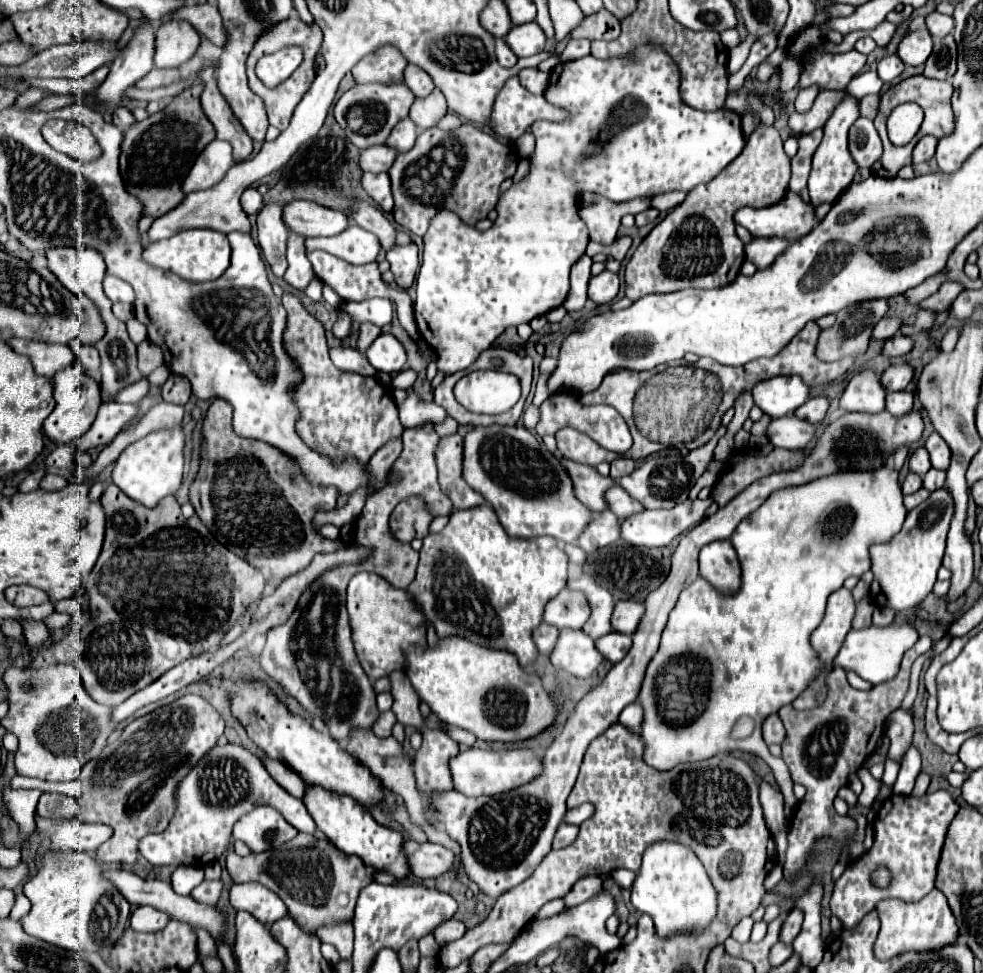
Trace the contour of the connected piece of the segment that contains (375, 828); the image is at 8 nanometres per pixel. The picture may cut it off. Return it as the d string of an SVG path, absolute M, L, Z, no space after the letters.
M308 785L302 801L304 801L310 817L314 819L316 827L340 851L346 851L348 855L358 855L366 865L370 865L378 871L384 869L386 873L396 875L398 879L404 879L408 875L408 863L406 863L406 855L402 851L404 835L400 831L392 831L392 829L378 825L370 817L370 813L362 805L358 805L358 801L354 801L350 795L340 795L340 793L332 793L318 785Z

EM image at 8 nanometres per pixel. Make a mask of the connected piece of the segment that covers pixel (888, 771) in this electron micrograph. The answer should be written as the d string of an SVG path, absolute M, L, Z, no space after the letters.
M886 759L886 769L884 769L882 783L884 783L888 789L892 789L892 787L894 787L894 781L896 781L898 769L900 769L900 765L898 765L898 763L894 763L892 759Z

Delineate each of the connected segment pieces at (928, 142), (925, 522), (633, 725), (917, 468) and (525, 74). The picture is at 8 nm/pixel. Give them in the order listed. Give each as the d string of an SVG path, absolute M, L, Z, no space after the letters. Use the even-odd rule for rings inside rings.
M922 137L922 139L918 141L918 145L914 147L914 153L912 153L912 167L920 165L920 163L926 163L926 161L934 155L936 143L938 143L938 141L936 141L934 137Z
M940 487L930 493L930 497L908 511L906 521L898 535L894 535L886 543L878 543L870 547L872 555L872 573L870 595L877 605L892 607L896 611L904 611L908 607L916 607L934 587L936 573L942 565L942 555L946 549L946 537L950 529L950 521L954 517L954 499L946 487Z
M638 701L630 703L622 713L620 713L620 723L628 729L634 731L636 735L640 735L642 729L642 705Z
M916 447L916 451L912 453L908 465L910 465L910 471L912 471L912 473L918 473L920 477L926 475L926 471L932 467L932 465L930 465L930 457L928 457L926 447Z
M536 67L534 69L522 69L518 73L518 79L520 79L522 87L526 87L534 95L542 95L546 91L546 85L548 85L548 73L542 73Z

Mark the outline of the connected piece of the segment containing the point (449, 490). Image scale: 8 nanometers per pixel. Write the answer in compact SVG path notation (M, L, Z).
M458 433L442 437L434 457L438 467L438 483L452 501L454 509L470 509L484 503L484 499L462 479L462 437Z

